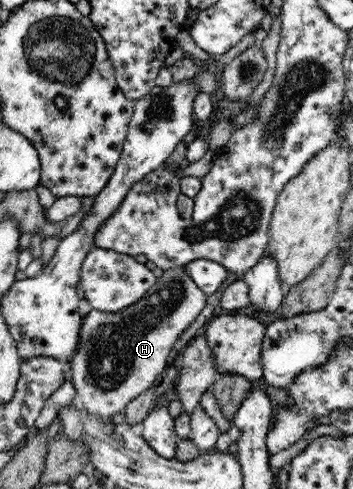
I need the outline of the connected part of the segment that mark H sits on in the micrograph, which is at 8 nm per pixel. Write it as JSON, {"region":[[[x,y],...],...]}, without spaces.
{"region":[[[183,266],[164,271],[161,278],[144,294],[142,299],[117,312],[106,312],[93,308],[83,317],[78,333],[77,348],[69,360],[72,368],[72,386],[75,390],[75,401],[90,415],[106,419],[120,415],[140,393],[150,388],[156,377],[171,363],[173,347],[180,334],[192,323],[202,311],[206,301],[205,293],[187,276]]]}

